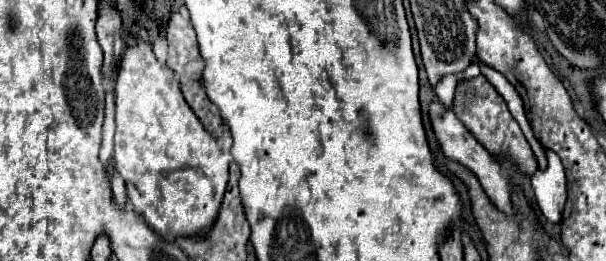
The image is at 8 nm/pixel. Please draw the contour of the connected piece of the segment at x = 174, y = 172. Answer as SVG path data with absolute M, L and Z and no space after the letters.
M136 40L118 60L116 70L116 170L126 182L128 200L148 226L174 242L178 234L198 234L214 222L228 182L230 156L204 130L186 104L172 70L164 68L148 42Z

